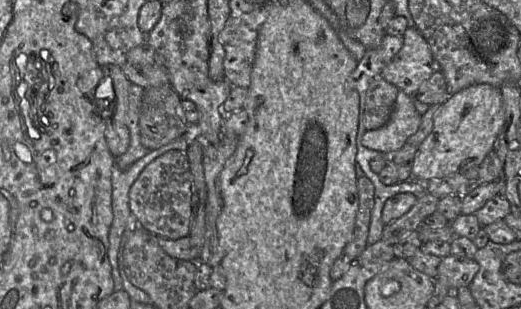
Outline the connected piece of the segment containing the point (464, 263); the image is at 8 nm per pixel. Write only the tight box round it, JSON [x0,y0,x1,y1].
[435,254,480,291]

